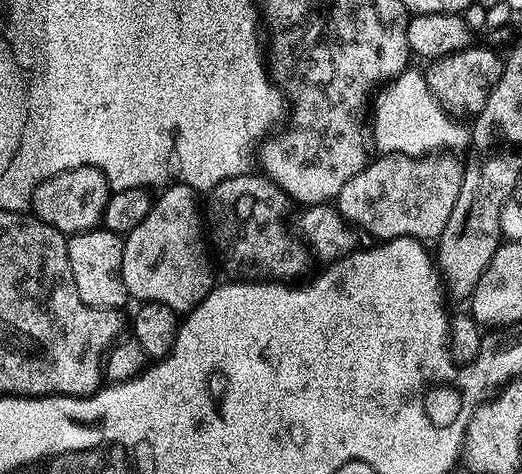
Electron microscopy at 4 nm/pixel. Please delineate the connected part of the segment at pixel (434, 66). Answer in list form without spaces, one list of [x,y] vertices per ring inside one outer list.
[[[470,46],[432,61],[424,69],[424,74],[431,94],[442,110],[454,118],[472,118],[479,114],[479,110],[483,110],[483,106],[487,106],[487,98],[495,82],[499,82],[502,67],[502,57],[493,48]]]

